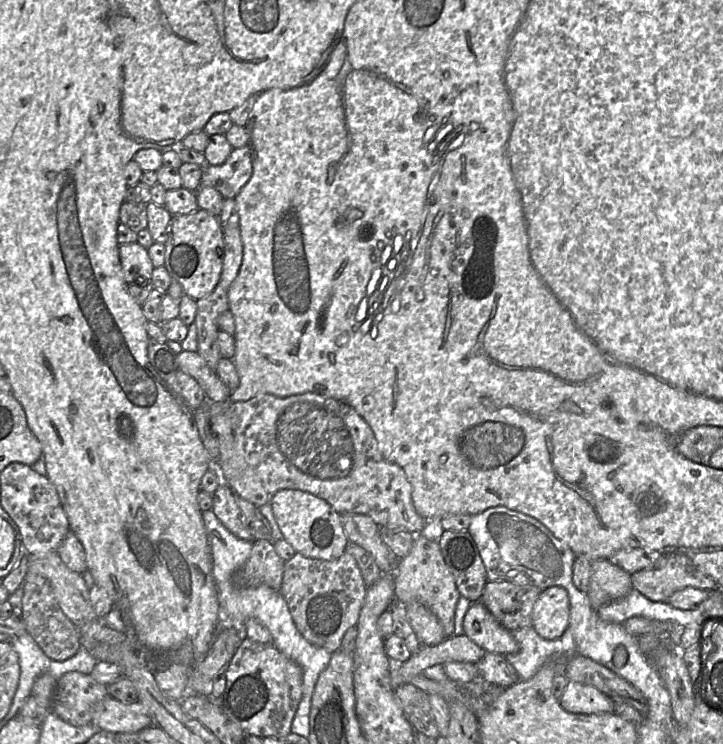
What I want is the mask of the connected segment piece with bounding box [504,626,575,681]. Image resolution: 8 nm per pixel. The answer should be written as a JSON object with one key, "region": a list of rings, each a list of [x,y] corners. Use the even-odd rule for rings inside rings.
{"region":[[[532,626],[510,632],[519,644],[519,651],[504,657],[522,681],[531,679],[552,658],[575,654],[575,643],[569,629],[555,640],[541,638]]]}

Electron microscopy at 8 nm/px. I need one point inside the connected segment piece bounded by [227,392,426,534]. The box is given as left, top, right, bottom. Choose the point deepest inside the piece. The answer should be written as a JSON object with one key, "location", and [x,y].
{"location":[308,442]}

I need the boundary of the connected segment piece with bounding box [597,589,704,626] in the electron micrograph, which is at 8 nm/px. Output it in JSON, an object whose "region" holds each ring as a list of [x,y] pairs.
{"region":[[[634,589],[624,598],[602,606],[597,613],[603,621],[618,624],[640,617],[687,626],[698,624],[704,617],[699,611],[680,610],[666,602],[653,602]]]}

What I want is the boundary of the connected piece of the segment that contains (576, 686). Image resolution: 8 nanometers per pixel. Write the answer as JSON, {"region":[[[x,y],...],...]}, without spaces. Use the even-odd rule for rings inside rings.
{"region":[[[568,681],[559,699],[561,707],[573,714],[603,715],[613,713],[614,701],[592,686]]]}

